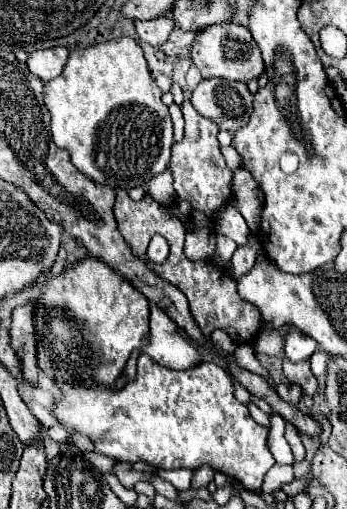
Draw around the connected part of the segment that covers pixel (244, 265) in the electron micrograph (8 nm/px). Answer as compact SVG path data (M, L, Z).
M251 241L251 245L245 245L245 247L239 247L235 253L233 253L233 261L231 261L231 277L233 279L239 279L243 277L247 271L253 269L255 265L255 257L257 257L257 241Z

